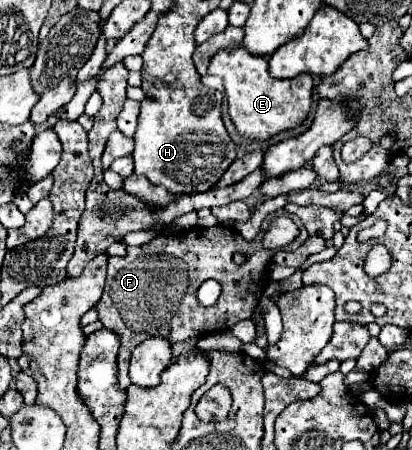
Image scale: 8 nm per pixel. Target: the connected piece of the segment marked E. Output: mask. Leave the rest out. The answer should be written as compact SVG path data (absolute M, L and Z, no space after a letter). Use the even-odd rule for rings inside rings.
M238 47L230 53L216 53L210 59L208 73L224 79L232 123L248 141L268 141L282 131L300 127L308 119L314 87L310 75L298 75L296 79L274 79L268 75L268 59L248 55L244 47Z

